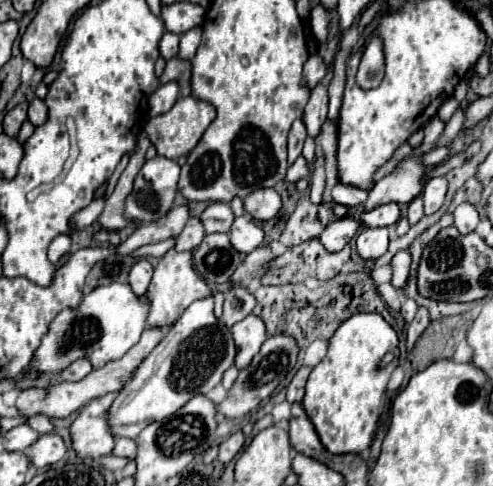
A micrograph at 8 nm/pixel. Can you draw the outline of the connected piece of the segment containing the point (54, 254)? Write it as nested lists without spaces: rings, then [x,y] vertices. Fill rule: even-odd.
[[[58,235],[52,243],[50,243],[50,247],[48,247],[48,259],[52,261],[52,263],[58,263],[58,259],[64,255],[64,253],[68,253],[70,251],[70,237],[68,235]]]

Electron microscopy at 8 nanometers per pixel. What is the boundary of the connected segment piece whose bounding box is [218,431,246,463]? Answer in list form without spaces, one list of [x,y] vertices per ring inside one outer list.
[[[236,431],[236,433],[230,435],[226,441],[222,441],[220,453],[218,453],[218,461],[222,461],[222,463],[232,461],[232,459],[236,457],[236,453],[242,449],[244,441],[246,441],[246,437],[244,437],[242,431]]]

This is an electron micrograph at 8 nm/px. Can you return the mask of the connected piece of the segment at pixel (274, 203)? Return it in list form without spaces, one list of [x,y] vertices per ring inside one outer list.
[[[256,189],[244,199],[244,207],[254,219],[266,221],[280,211],[282,201],[274,189]]]

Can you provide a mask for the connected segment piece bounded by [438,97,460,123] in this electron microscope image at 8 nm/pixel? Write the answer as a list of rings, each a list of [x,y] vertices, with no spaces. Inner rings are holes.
[[[454,97],[446,99],[446,103],[438,109],[438,117],[440,117],[440,121],[448,123],[448,121],[450,121],[450,117],[456,113],[456,109],[458,109],[458,107],[460,107],[460,103],[458,103]]]

